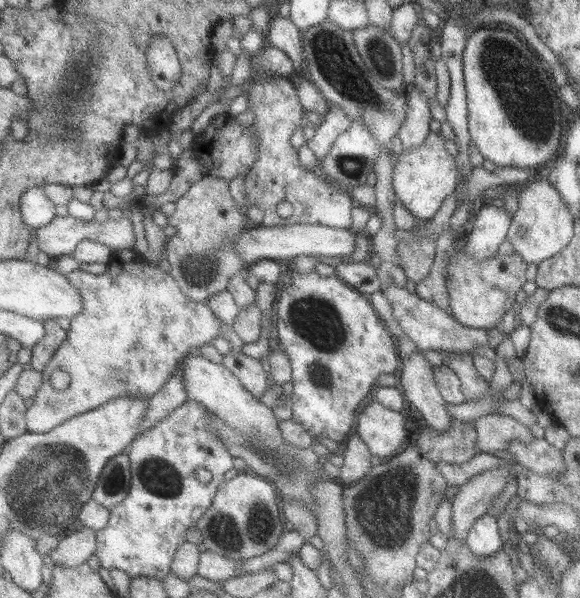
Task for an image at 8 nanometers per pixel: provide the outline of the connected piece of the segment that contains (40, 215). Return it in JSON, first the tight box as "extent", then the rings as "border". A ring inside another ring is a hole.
{"extent":[20,186,56,229],"border":[[[44,186],[32,187],[24,193],[20,203],[21,215],[30,228],[38,229],[51,223],[56,215],[56,205],[46,194]]]}

